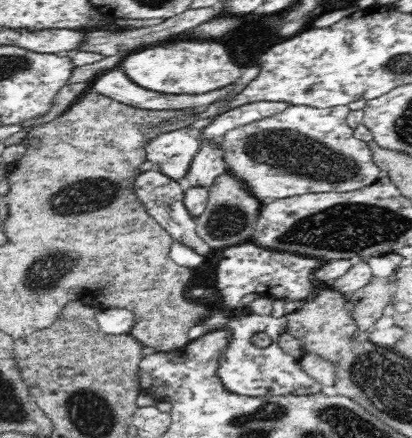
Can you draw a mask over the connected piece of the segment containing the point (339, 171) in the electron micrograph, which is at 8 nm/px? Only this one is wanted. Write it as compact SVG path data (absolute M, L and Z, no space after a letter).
M288 105L282 112L228 131L217 140L227 172L239 178L260 201L316 192L350 192L374 184L382 171L376 166L369 144L353 135L347 123L348 105L314 108Z

